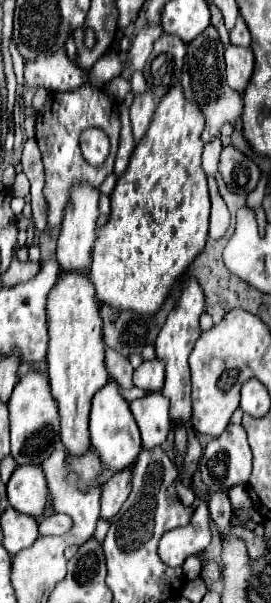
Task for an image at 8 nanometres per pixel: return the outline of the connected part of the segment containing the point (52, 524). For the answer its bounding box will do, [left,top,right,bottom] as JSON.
[39,514,71,536]

